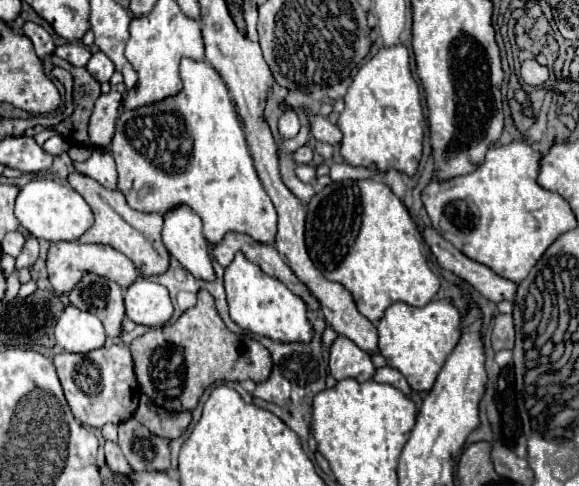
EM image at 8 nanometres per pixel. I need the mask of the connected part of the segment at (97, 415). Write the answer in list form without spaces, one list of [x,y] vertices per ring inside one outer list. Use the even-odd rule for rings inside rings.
[[[108,343],[86,355],[58,353],[54,357],[54,367],[62,383],[66,401],[80,423],[100,429],[106,423],[122,423],[134,415],[140,389],[128,347]]]

